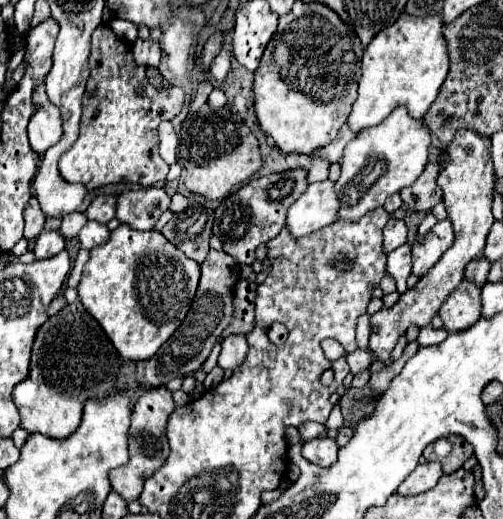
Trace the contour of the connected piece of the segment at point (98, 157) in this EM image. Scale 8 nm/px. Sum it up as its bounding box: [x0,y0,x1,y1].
[58,25,186,191]

